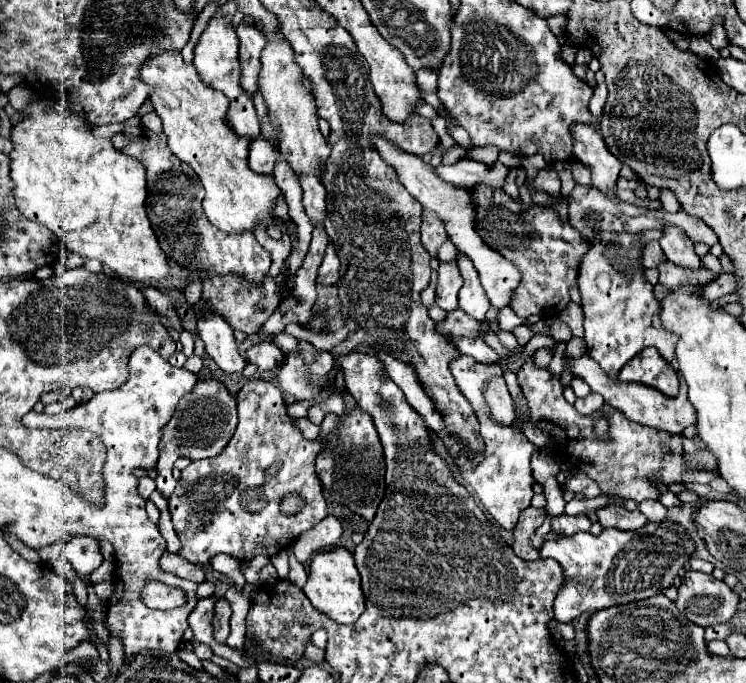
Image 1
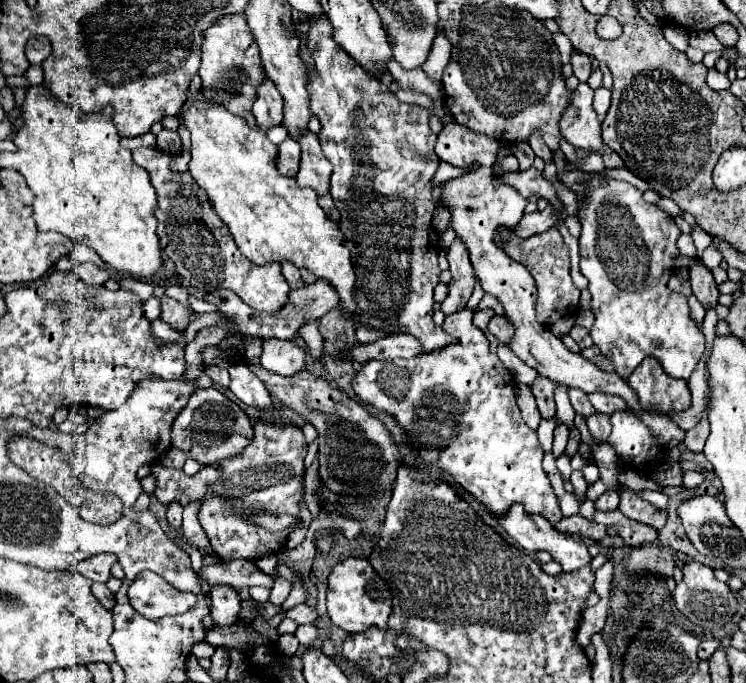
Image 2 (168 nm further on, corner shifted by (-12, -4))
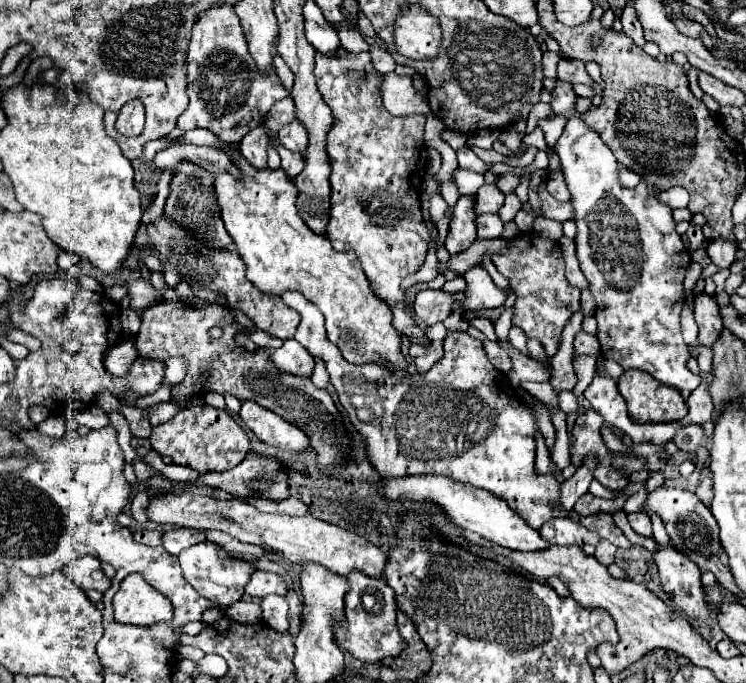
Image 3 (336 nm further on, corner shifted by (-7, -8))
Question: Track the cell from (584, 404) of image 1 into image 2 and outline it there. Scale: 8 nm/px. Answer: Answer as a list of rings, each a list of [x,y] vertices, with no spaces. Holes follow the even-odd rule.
[[[594,415],[594,417],[588,417],[586,419],[586,423],[588,423],[588,431],[590,431],[590,435],[592,435],[592,443],[604,443],[604,441],[608,441],[608,437],[610,437],[610,429],[612,429],[612,425],[610,425],[610,417],[604,417],[604,415]]]

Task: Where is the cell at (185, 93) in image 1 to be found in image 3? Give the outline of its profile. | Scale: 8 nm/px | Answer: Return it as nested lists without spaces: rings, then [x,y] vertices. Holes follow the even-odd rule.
[[[219,147],[219,151],[227,153],[233,163],[239,169],[239,177],[235,177],[233,173],[225,171],[221,173],[215,183],[215,197],[219,201],[219,209],[221,209],[221,219],[225,223],[227,233],[231,235],[241,259],[247,265],[247,279],[261,289],[263,293],[269,295],[281,295],[287,289],[297,289],[301,291],[311,303],[315,303],[321,313],[325,315],[325,329],[327,329],[327,339],[331,343],[335,343],[343,357],[349,363],[373,363],[377,357],[383,357],[389,361],[389,369],[397,375],[405,375],[405,367],[407,361],[401,355],[401,335],[397,333],[397,329],[391,325],[393,313],[391,309],[373,295],[373,291],[369,289],[369,281],[361,269],[361,265],[355,261],[353,253],[347,251],[335,251],[329,237],[327,235],[317,235],[313,233],[305,221],[299,217],[297,213],[297,197],[299,197],[299,189],[293,185],[293,179],[287,177],[287,173],[283,173],[283,169],[255,169],[253,165],[249,165],[245,161],[245,157],[241,155],[241,151],[233,149],[233,147]]]

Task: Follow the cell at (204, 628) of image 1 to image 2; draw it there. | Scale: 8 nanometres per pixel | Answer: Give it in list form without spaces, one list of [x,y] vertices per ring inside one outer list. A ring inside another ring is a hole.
[[[214,585],[210,591],[210,599],[212,599],[210,613],[218,627],[238,623],[238,615],[240,615],[242,607],[240,607],[240,595],[234,587]]]

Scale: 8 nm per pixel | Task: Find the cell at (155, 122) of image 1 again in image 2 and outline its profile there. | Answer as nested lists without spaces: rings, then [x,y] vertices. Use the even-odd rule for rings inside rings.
[[[164,129],[164,131],[158,135],[158,143],[156,143],[156,147],[162,149],[162,151],[170,151],[172,155],[174,155],[176,151],[180,151],[180,153],[184,151],[178,133],[172,133],[172,131],[168,131],[168,129]]]

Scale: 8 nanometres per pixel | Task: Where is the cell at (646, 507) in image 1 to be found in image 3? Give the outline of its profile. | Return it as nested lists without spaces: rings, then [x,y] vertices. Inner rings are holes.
[[[637,511],[637,513],[629,513],[627,515],[627,519],[629,519],[629,525],[637,531],[637,533],[641,533],[641,535],[653,535],[653,531],[651,531],[651,519],[649,519],[649,515],[647,513],[643,513],[643,511]]]

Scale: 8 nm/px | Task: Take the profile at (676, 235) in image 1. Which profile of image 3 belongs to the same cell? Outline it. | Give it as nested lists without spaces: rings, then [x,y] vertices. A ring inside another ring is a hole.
[[[705,291],[695,295],[695,321],[699,325],[699,341],[705,347],[713,347],[719,331],[723,329],[719,305],[713,295],[707,295]]]

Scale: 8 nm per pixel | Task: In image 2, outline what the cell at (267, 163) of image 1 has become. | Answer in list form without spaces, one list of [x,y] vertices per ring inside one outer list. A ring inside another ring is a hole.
[[[288,137],[284,143],[278,145],[278,169],[286,177],[296,177],[300,167],[300,145]]]

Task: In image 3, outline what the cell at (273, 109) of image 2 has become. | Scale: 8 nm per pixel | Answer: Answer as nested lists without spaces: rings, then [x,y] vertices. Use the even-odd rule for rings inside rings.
[[[261,125],[257,129],[251,129],[239,143],[239,149],[243,149],[243,157],[251,161],[253,167],[261,169],[267,165],[267,145],[269,145],[269,135],[267,129]]]

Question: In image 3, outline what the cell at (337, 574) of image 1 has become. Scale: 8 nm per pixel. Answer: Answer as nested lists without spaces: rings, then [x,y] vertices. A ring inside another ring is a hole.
[[[351,571],[347,575],[349,591],[345,595],[345,621],[335,623],[335,637],[341,647],[345,647],[349,653],[353,653],[363,663],[377,663],[383,657],[395,657],[405,649],[405,641],[401,639],[395,623],[397,605],[395,605],[395,593],[383,579],[367,577],[363,571]],[[369,593],[377,599],[381,605],[379,613],[371,613],[363,607],[363,595]]]

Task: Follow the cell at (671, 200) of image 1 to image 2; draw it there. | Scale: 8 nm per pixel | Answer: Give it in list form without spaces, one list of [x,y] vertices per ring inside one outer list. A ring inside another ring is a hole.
[[[698,225],[692,226],[691,237],[696,246],[697,256],[700,257],[704,250],[711,244],[712,237]]]

